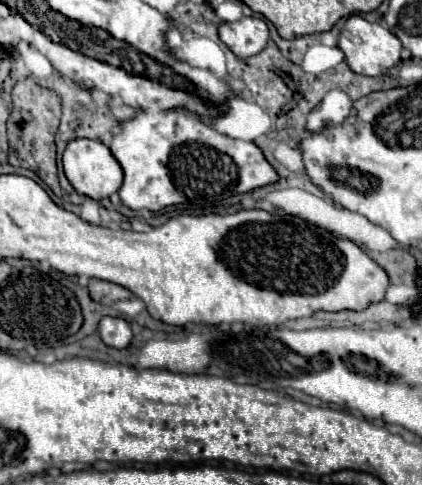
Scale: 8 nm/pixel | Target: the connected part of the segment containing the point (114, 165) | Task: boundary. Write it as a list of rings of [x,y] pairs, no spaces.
[[[76,138],[76,140],[68,142],[68,146],[64,150],[64,156],[62,156],[62,164],[64,164],[66,178],[70,180],[70,184],[74,186],[74,190],[78,194],[90,196],[94,200],[110,198],[122,186],[122,166],[112,156],[110,148],[106,144],[102,144],[100,140]]]

